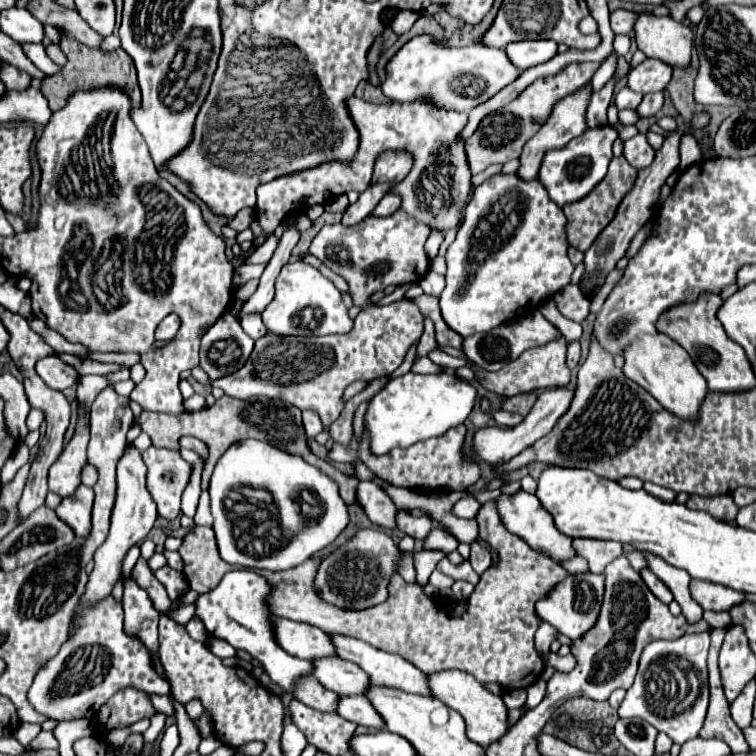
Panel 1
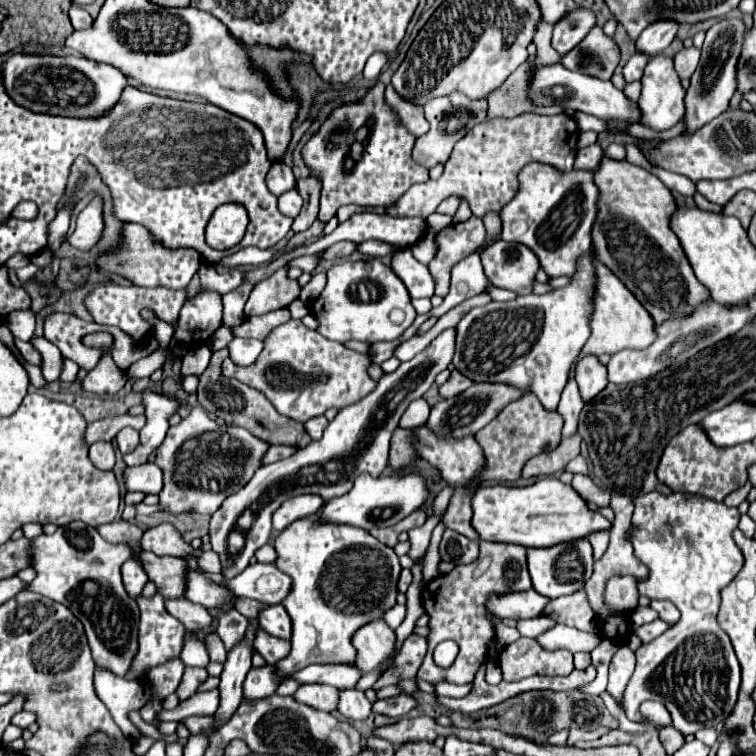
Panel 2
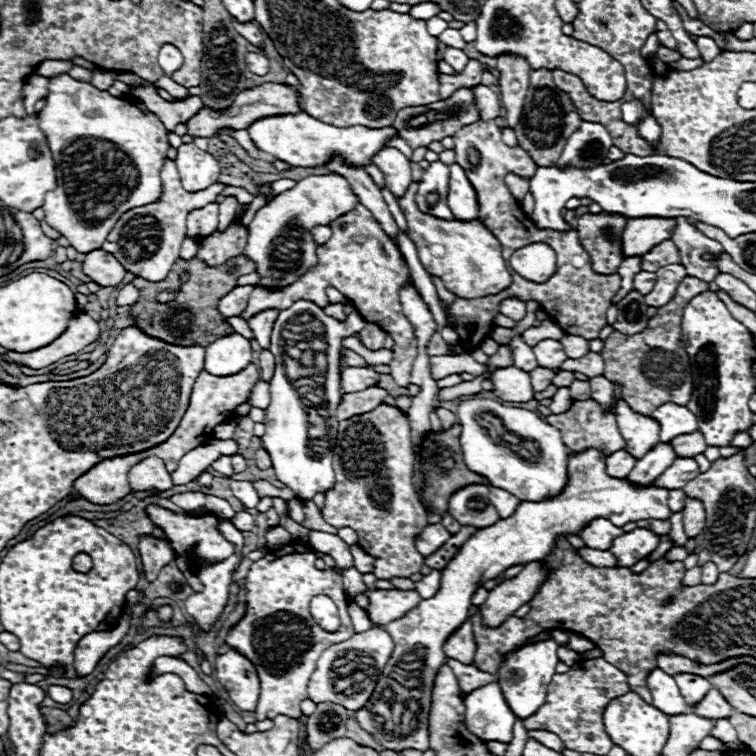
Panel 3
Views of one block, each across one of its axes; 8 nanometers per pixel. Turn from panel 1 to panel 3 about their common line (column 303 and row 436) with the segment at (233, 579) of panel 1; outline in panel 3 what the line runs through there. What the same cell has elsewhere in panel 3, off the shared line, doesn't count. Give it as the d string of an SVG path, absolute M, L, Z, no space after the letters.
M664 404L652 412L652 418L660 424L660 442L670 442L680 434L698 430L698 420L686 406Z

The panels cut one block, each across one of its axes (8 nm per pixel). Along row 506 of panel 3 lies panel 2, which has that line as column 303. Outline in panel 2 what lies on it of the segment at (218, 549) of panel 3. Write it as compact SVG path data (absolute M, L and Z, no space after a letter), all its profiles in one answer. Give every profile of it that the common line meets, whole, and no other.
M376 82L362 100L338 106L330 112L326 122L318 128L318 132L306 142L302 148L302 160L310 168L310 176L316 176L322 182L320 192L320 210L318 220L328 222L336 216L338 208L344 204L358 204L358 206L392 206L412 184L428 180L428 168L414 162L412 148L416 136L412 136L400 122L400 118L392 112L392 108L384 100L384 82Z

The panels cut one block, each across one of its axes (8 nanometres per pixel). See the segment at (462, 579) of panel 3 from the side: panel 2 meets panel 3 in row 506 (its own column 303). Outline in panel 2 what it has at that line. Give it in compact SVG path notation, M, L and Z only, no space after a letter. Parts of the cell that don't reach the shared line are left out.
M312 514L306 518L298 518L298 522L284 528L276 540L274 548L278 552L276 566L294 578L294 590L288 594L284 608L292 620L292 638L290 638L290 654L274 664L274 670L280 680L290 674L310 666L310 664L354 664L356 654L350 642L354 630L380 618L388 608L396 604L396 582L400 576L398 556L392 548L378 542L366 530L348 526L348 524L330 524L322 522L320 514Z

